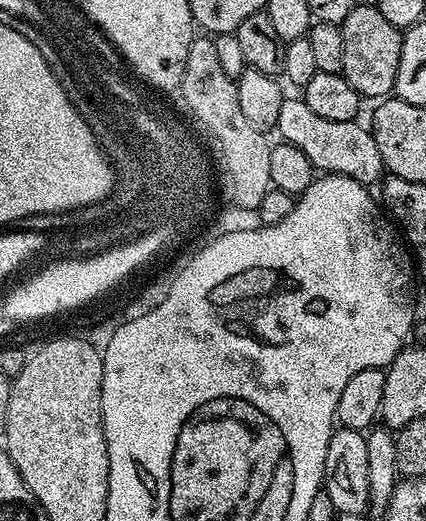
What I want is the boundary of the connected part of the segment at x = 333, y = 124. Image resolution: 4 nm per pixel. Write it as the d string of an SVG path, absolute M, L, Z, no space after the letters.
M285 96L282 108L278 111L278 123L275 132L280 133L281 142L298 147L306 159L310 159L313 170L325 173L341 173L363 185L375 186L385 172L382 155L378 155L378 143L374 143L371 128L367 124L360 125L359 120L335 121L322 119L322 115L314 115L310 107L299 96Z

